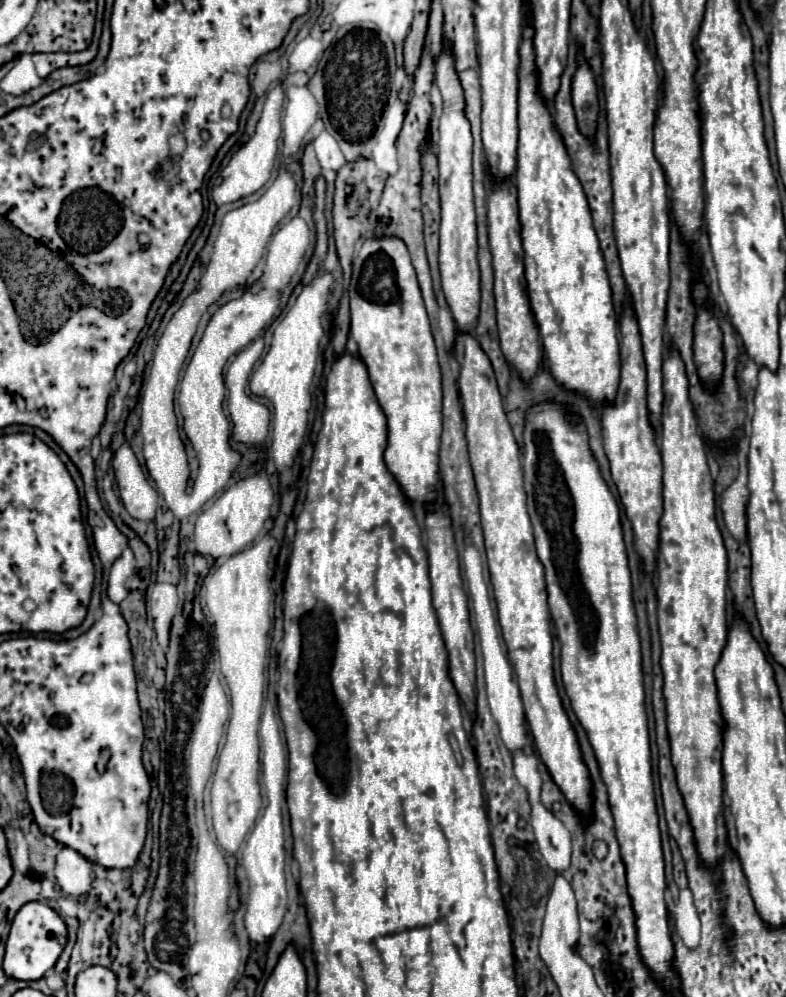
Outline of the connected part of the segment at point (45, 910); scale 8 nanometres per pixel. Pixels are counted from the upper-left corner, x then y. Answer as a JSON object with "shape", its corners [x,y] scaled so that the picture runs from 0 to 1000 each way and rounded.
{"shape":[[[36,905],[31,907],[13,931],[13,939],[8,945],[8,959],[5,959],[5,975],[20,983],[51,983],[64,971],[69,971],[71,963],[76,961],[84,949],[84,927],[81,923],[59,907],[53,905]]]}

